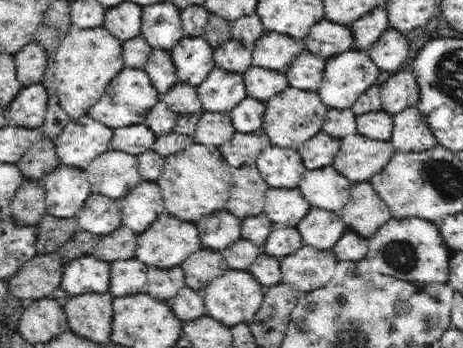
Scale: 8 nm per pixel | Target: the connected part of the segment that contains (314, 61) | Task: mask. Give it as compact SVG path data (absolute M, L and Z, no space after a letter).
M302 50L295 61L284 71L290 87L316 91L320 86L326 60L308 50Z

